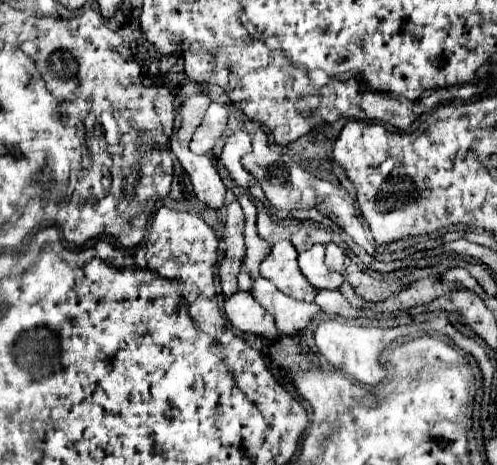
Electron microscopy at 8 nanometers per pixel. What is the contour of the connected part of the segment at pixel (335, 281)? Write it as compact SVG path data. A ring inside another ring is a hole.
M315 244L313 248L299 254L299 268L305 274L305 278L309 280L309 284L313 284L313 288L317 288L317 290L339 288L343 282L343 276L339 272L329 270L323 262L323 256L325 256L325 246Z

